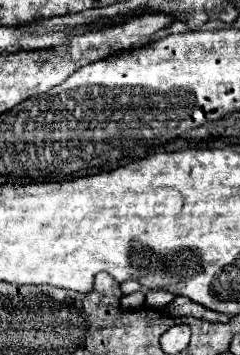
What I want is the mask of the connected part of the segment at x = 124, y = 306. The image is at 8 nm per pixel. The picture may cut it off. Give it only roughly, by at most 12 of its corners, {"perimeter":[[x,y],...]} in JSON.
{"perimeter":[[144,291],[122,296],[123,311],[139,309],[144,301]]}

